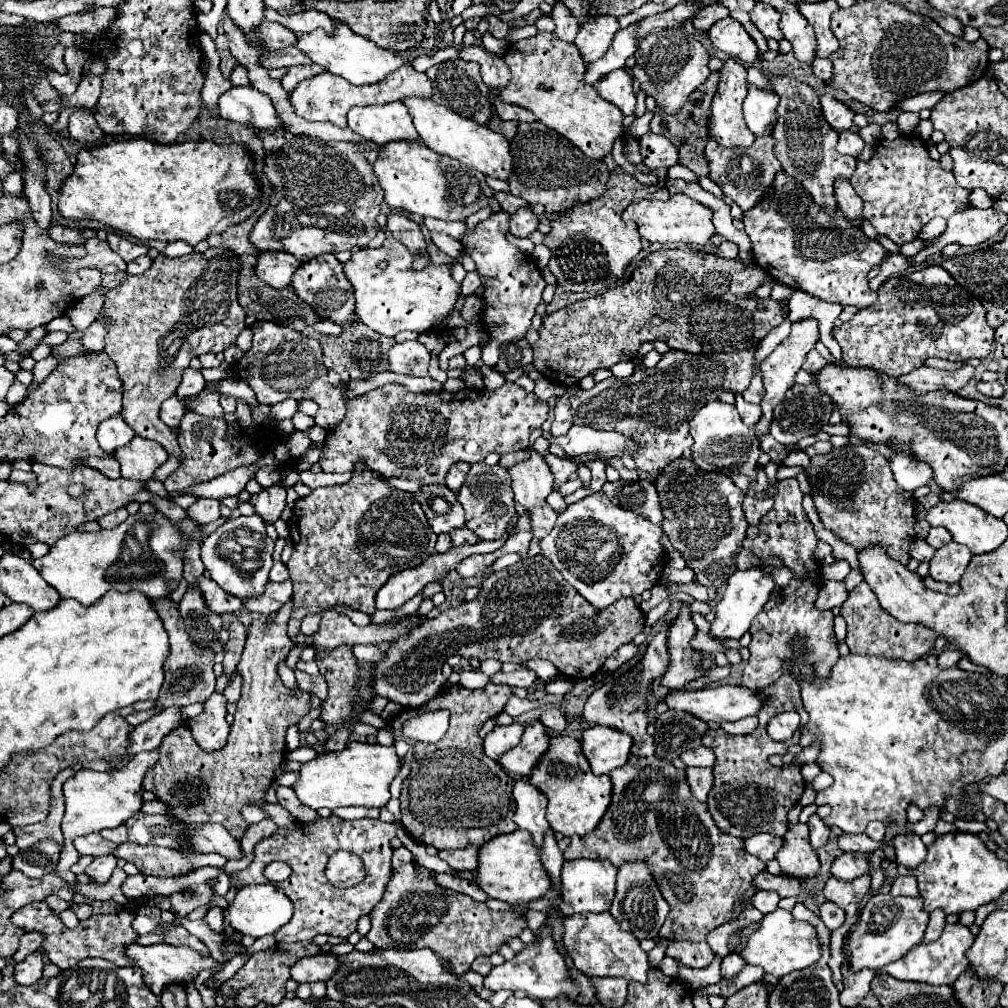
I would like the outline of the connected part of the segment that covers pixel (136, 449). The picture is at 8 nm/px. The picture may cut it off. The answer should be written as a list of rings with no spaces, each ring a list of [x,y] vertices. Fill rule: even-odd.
[[[135,435],[127,445],[119,447],[113,457],[121,465],[123,479],[149,481],[157,467],[161,467],[169,455],[159,443]]]

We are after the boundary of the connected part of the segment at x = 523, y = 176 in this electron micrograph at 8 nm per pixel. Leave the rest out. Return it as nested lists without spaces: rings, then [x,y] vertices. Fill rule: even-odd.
[[[539,121],[517,125],[517,133],[511,141],[511,157],[513,171],[507,179],[509,191],[515,197],[523,197],[527,203],[541,203],[545,213],[559,213],[575,203],[603,195],[609,179],[609,169],[603,161],[585,157],[571,141]]]

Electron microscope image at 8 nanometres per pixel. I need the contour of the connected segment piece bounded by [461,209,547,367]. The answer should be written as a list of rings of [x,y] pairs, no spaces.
[[[503,209],[491,213],[489,219],[479,221],[475,229],[467,229],[461,237],[463,249],[469,253],[469,257],[477,265],[477,273],[481,277],[481,285],[485,287],[483,291],[483,327],[489,335],[487,345],[483,347],[483,361],[489,367],[497,365],[499,359],[499,345],[503,341],[523,337],[525,331],[531,327],[531,317],[535,315],[535,307],[541,301],[541,293],[545,289],[545,279],[541,277],[539,267],[535,261],[521,253],[515,245],[507,241],[509,233],[509,213]]]

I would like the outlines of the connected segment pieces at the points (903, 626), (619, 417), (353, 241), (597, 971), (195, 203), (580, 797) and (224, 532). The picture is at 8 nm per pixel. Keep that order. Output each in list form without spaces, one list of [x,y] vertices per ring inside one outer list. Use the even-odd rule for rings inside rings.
[[[863,581],[859,587],[855,587],[849,593],[849,599],[841,607],[841,615],[847,621],[847,645],[851,653],[857,655],[879,655],[879,657],[889,657],[889,659],[905,659],[905,661],[915,661],[927,655],[939,633],[933,629],[927,629],[925,625],[919,623],[901,623],[895,617],[891,617],[877,601],[877,595],[871,591],[871,587]]]
[[[669,349],[665,355],[661,355],[661,361],[651,369],[637,369],[627,379],[609,377],[601,383],[597,383],[591,391],[577,389],[571,395],[571,413],[575,419],[575,425],[587,425],[599,431],[617,431],[625,433],[625,437],[631,437],[639,445],[639,453],[635,453],[635,463],[639,471],[661,471],[667,467],[673,459],[685,457],[691,451],[693,437],[689,435],[689,421],[691,417],[709,401],[715,401],[723,391],[741,393],[751,383],[751,377],[759,373],[759,367],[755,365],[755,349],[747,351],[735,351],[735,353],[709,353],[709,355],[691,355],[683,351]]]
[[[283,125],[283,133],[257,131],[265,147],[265,167],[263,173],[271,183],[271,197],[267,211],[257,219],[251,229],[249,241],[259,251],[285,251],[297,261],[307,263],[323,253],[349,251],[353,247],[367,246],[381,230],[376,217],[383,202],[383,189],[373,175],[373,167],[367,163],[365,155],[351,141],[323,141],[309,135],[295,135]]]
[[[609,911],[605,913],[581,913],[565,917],[565,949],[569,957],[573,957],[573,965],[577,971],[589,977],[625,977],[629,981],[647,983],[649,957],[641,949],[639,939],[627,931],[621,931]]]
[[[131,139],[131,141],[113,141],[109,145],[101,145],[95,149],[83,149],[77,153],[77,163],[73,173],[67,177],[67,181],[63,181],[61,189],[59,189],[59,213],[65,219],[71,221],[99,221],[105,227],[111,227],[115,231],[125,231],[141,241],[151,241],[151,239],[159,239],[159,241],[177,241],[183,239],[189,245],[197,245],[199,241],[207,239],[209,233],[221,233],[227,225],[235,225],[245,221],[257,207],[259,207],[259,185],[251,173],[251,157],[247,155],[247,149],[243,145],[237,143],[229,143],[229,145],[217,145],[211,141],[187,141],[187,143],[173,143],[173,145],[161,145],[161,143],[153,143],[153,141],[145,141],[145,139]]]
[[[549,735],[549,749],[537,761],[529,775],[529,783],[539,787],[547,797],[547,821],[553,831],[571,835],[589,835],[611,803],[611,781],[607,775],[593,775],[589,761],[583,757],[581,745],[567,735]],[[547,759],[549,761],[547,761]]]
[[[229,519],[203,541],[201,559],[205,563],[205,569],[211,573],[211,579],[221,585],[221,589],[245,601],[247,597],[263,595],[265,585],[269,583],[269,571],[273,567],[273,541],[265,533],[255,533],[247,527],[235,527],[231,523],[233,519]]]

